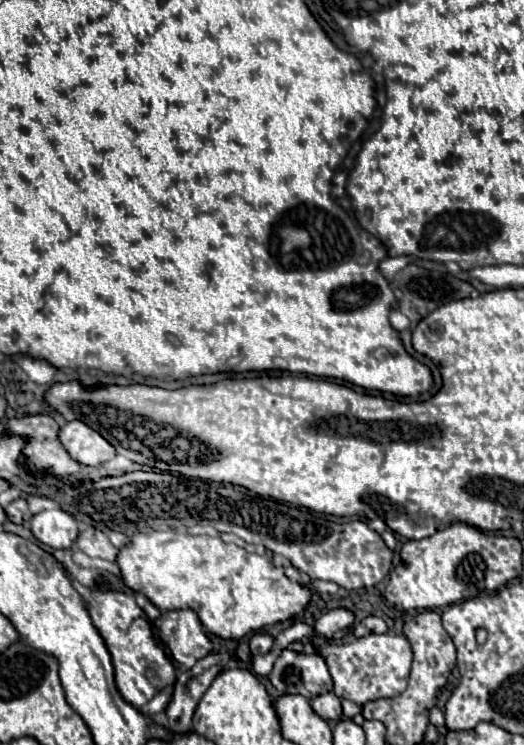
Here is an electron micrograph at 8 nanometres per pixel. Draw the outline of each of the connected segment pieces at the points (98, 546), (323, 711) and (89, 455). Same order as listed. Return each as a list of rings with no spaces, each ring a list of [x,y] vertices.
[[[87,527],[87,529],[81,529],[79,537],[77,537],[77,547],[81,551],[85,551],[87,555],[91,557],[101,557],[101,559],[107,559],[107,561],[115,561],[117,557],[117,547],[109,543],[107,535],[101,533],[99,529],[95,527]]]
[[[331,691],[313,697],[311,707],[323,719],[341,719],[341,701]]]
[[[69,421],[59,431],[59,439],[69,455],[83,465],[97,467],[115,457],[115,447],[81,421]]]

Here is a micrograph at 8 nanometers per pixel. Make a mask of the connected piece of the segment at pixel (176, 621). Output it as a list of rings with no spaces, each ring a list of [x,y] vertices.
[[[191,609],[163,613],[155,621],[155,629],[179,671],[189,671],[189,667],[213,651],[201,621]]]

